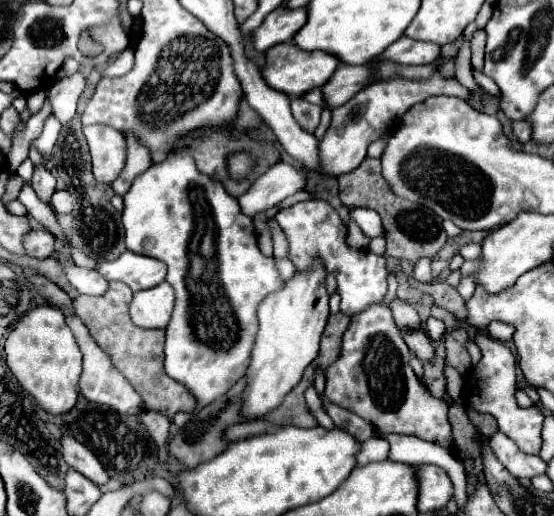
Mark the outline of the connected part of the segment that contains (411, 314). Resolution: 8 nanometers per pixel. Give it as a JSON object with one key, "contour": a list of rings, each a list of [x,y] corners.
{"contour":[[[398,297],[392,299],[390,309],[392,309],[394,321],[398,327],[418,327],[420,325],[420,317],[416,309],[410,303],[406,303],[404,299],[398,299]]]}

